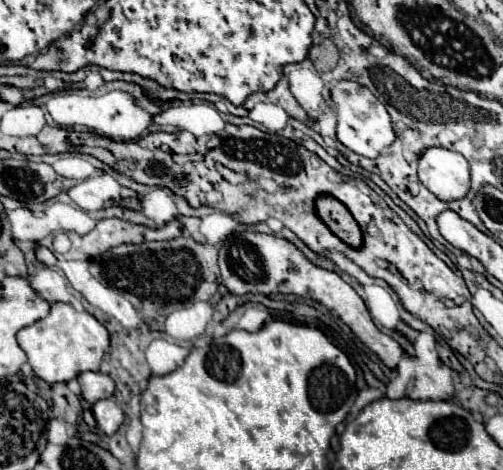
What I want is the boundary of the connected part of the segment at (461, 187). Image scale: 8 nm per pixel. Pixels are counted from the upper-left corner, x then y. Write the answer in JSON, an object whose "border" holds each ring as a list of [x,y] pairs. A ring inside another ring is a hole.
{"border":[[[431,147],[419,161],[421,183],[441,201],[457,201],[471,191],[471,167],[461,153]]]}

